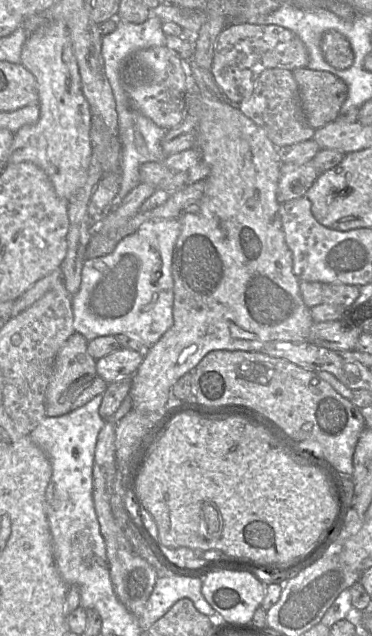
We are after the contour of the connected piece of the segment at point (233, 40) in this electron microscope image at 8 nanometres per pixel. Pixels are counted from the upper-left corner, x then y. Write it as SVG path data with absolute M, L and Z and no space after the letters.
M229 24L215 41L210 71L227 101L238 105L250 96L259 75L270 68L294 70L307 67L309 56L302 40L292 31L277 25Z

